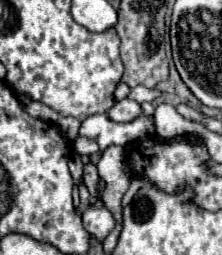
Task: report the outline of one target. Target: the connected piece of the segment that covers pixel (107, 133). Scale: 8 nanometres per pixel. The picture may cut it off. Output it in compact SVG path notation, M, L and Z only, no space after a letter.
M90 115L80 125L80 137L96 139L100 153L104 153L110 145L128 145L136 139L152 135L154 121L152 117L140 115L130 123L116 123L110 121L106 115Z

